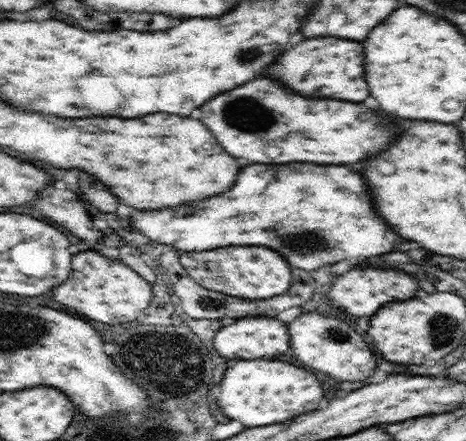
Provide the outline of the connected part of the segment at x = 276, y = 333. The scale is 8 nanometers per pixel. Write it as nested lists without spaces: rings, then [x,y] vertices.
[[[241,318],[238,322],[221,326],[215,334],[214,346],[228,360],[254,360],[264,356],[278,356],[286,354],[290,348],[288,342],[288,328],[284,322],[276,318]]]

